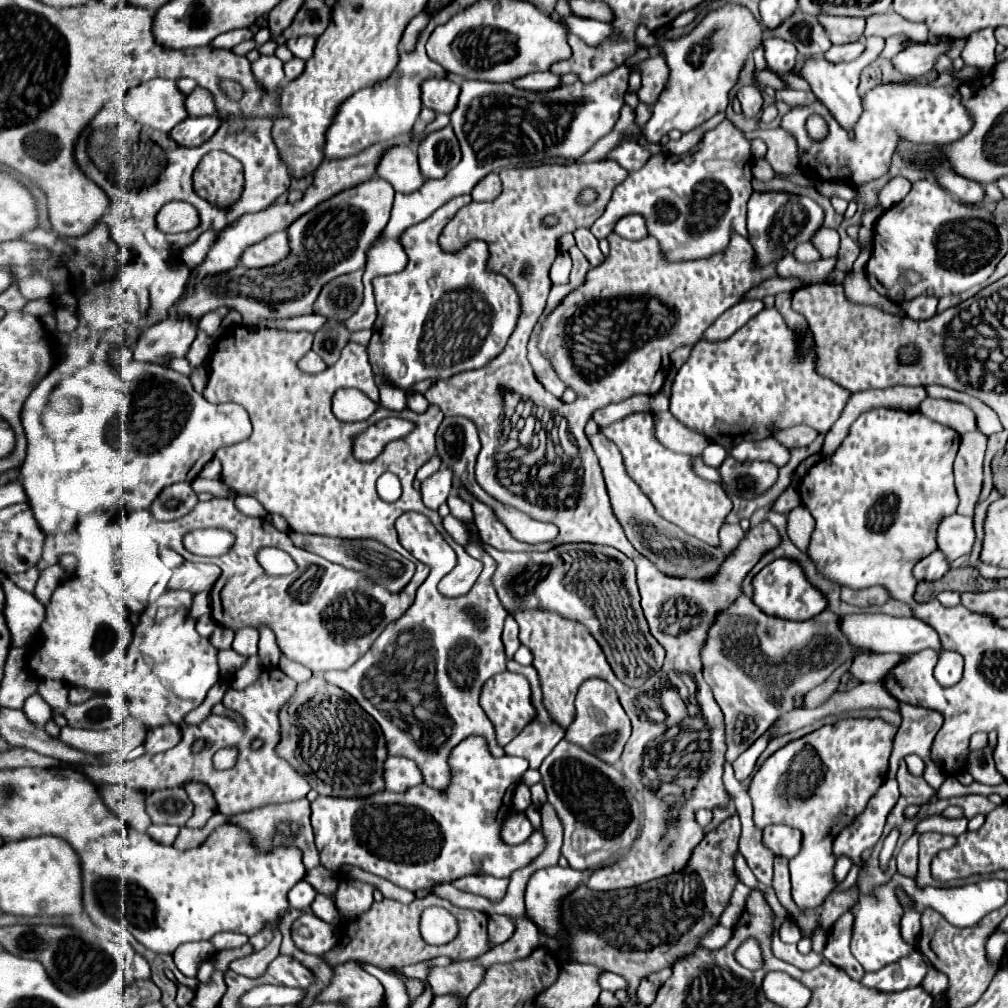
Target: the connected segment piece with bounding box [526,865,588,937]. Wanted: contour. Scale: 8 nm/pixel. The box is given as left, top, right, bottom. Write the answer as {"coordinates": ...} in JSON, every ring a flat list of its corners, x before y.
{"coordinates":[[560,865,538,869,526,885,526,915,550,937,564,937,564,933,560,933,560,923,556,921,560,897,572,893,586,875,588,871,582,873]]}

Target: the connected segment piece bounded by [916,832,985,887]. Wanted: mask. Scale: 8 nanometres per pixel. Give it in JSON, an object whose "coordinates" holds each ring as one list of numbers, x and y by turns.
{"coordinates":[[926,832,919,836,919,853,918,853,918,875,916,881,920,881,920,885,930,885,934,887,957,887,969,883,976,883,985,878,983,875,972,875,968,879,952,879,948,883,940,883,938,879,932,877,930,873,930,863,934,859,934,855,942,849,950,849,956,845,957,838,952,835,942,835,937,832]]}

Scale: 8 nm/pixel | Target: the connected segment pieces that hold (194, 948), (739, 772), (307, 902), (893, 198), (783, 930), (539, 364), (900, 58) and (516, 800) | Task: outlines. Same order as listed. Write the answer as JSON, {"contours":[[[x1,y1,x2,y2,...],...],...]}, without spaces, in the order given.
{"contours":[[[210,941,184,943,174,951,174,963,186,977,196,977,200,965,214,953,214,945]],[[764,733,754,745,750,745,734,763,732,763,732,767,734,767,734,771,736,771,736,779,738,781,742,781,742,779,746,779,750,773,752,773,752,769,754,769,754,765,756,765,756,761,758,761,758,757,760,757,760,753,766,749,766,745,768,745,770,740,770,734]],[[300,881,296,883,290,893,288,893,288,903,292,909,298,909,298,911,308,911,312,901,316,897,316,891,306,883,306,881]],[[904,177,890,179,884,185,884,189,880,191,880,205,884,205,886,209,890,209,892,205,896,205,898,201,902,201,908,195,910,187,912,187,912,183,908,179,904,179]],[[784,919,784,923,782,923,782,927,780,927,778,933,782,935,782,939,786,943,798,943,800,937,802,937,802,931,796,927,796,923,792,919]],[[544,315,540,317,540,321,538,321,538,325,536,325,536,329,534,329,532,337,530,337,530,343,528,343,528,361,530,361,532,369,534,369,536,379,538,379,552,395,562,397,562,391,566,389,566,385,556,377,554,369,548,365,548,361,546,361,546,359,542,357,542,353,538,351,538,331,540,331,542,319,544,319]],[[912,45,892,57,892,65,906,77,920,77,930,73,934,61,940,53,946,53,950,45,940,49,940,45]],[[520,783,520,785,516,787,516,791,514,791,514,797,512,797,512,803,514,803,514,809,516,809,516,811,526,811,526,809,532,805,532,801,530,801,530,789,528,789,528,785]]]}

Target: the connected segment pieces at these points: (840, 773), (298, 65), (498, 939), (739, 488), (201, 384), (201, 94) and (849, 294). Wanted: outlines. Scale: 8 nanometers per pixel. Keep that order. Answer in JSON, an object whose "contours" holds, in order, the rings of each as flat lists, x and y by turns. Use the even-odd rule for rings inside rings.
{"contours":[[[844,719,834,725,824,725,814,733,790,741,786,747,778,749,762,763,758,773,752,777,748,795,754,805,756,827,764,829,768,825,788,825,802,831,801,850,789,860,792,898,802,911,820,907,828,893,834,889,836,883,832,881,832,865,836,863,836,859,832,857,832,841,842,829,854,823,854,819,866,809,870,797,884,783,894,733,896,727,888,725,882,719]],[[292,57,288,63,284,63,284,73,286,73,286,79,288,79,288,81,292,81,292,79,300,77,300,75,302,75,302,71,304,71,304,67,306,67,306,63,304,63,302,59]],[[490,915,488,923,488,935,492,937,492,945,500,945,508,941,514,933,514,923,506,915]],[[732,457,724,459,722,463,722,485,746,499,764,493,774,485,776,477,778,467,772,463,740,463]],[[194,367,194,369,192,369,192,373,190,373,190,381,192,381,194,389,196,389,198,393,202,393,202,391,204,391,204,387,206,387,206,381,208,381,206,369,204,369,204,367]],[[196,87,186,99,184,99,184,107,188,111,188,115,192,117,200,117,200,115,216,115,216,107,212,101,212,95,206,89]],[[846,273,844,281,844,295,850,303,856,303,856,305,870,305,870,307,876,307,884,313,890,313,890,315,898,315,898,317,906,317,904,309,892,301,888,301,886,297,878,295,866,281,866,275,864,273]]]}

